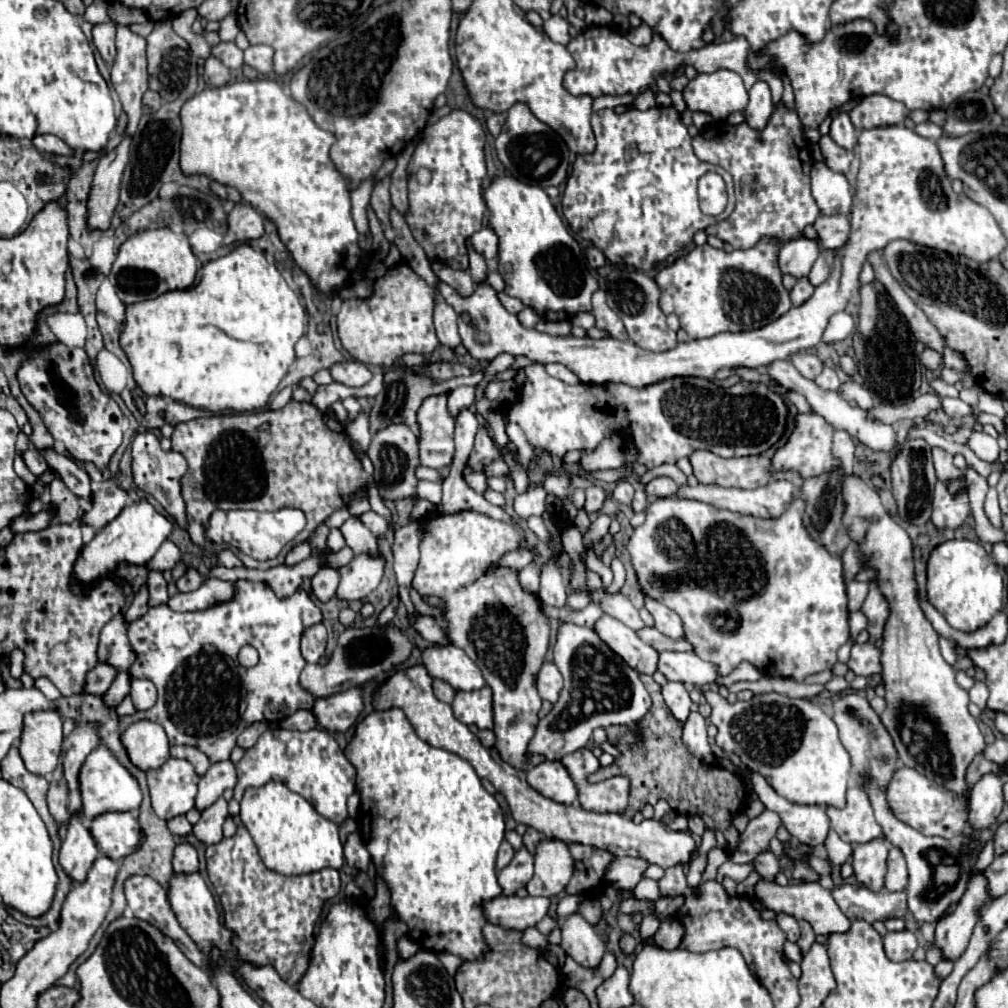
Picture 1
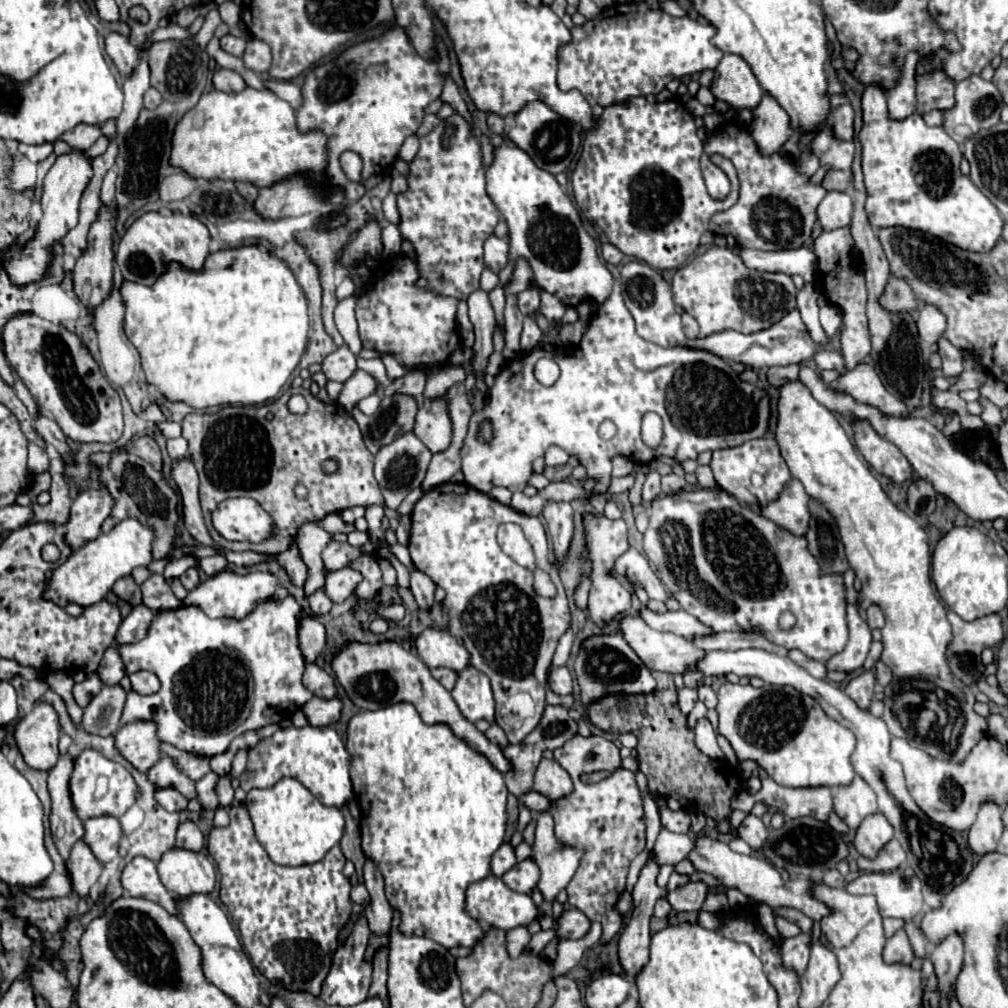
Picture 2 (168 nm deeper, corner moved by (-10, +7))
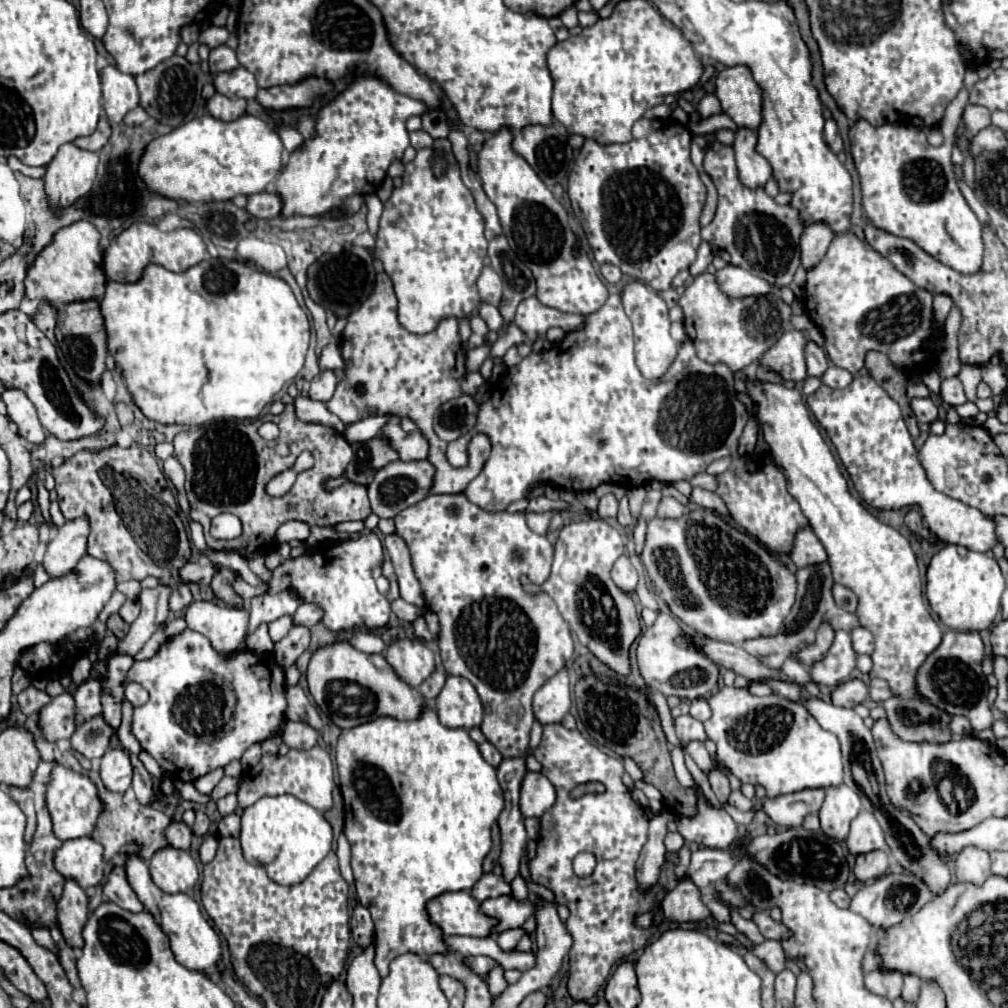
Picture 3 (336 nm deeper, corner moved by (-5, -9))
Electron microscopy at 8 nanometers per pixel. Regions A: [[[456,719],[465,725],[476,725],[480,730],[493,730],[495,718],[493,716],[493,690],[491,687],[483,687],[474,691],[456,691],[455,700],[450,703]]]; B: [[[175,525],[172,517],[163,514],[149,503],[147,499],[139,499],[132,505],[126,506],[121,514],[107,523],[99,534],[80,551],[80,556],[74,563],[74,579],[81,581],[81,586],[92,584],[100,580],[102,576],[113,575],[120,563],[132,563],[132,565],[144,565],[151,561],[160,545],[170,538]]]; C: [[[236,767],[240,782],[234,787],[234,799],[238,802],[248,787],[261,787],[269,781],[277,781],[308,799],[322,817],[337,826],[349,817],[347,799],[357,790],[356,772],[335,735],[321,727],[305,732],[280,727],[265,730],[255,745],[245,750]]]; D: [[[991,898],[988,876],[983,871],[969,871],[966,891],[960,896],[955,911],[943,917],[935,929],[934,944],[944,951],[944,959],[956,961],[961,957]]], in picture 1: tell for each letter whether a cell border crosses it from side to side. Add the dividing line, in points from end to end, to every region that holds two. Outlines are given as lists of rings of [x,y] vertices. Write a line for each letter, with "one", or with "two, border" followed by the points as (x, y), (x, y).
A: one
B: one
C: one
D: one

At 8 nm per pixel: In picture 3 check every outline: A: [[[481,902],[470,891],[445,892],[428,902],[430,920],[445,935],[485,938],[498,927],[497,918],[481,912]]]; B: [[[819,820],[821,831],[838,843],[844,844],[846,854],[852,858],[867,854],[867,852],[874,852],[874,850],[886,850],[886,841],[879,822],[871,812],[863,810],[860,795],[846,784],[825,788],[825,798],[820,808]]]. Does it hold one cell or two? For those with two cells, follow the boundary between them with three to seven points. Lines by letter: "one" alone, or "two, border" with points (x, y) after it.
A: one
B: two, border (862, 810), (853, 818), (849, 825), (849, 831), (843, 841), (844, 843)

